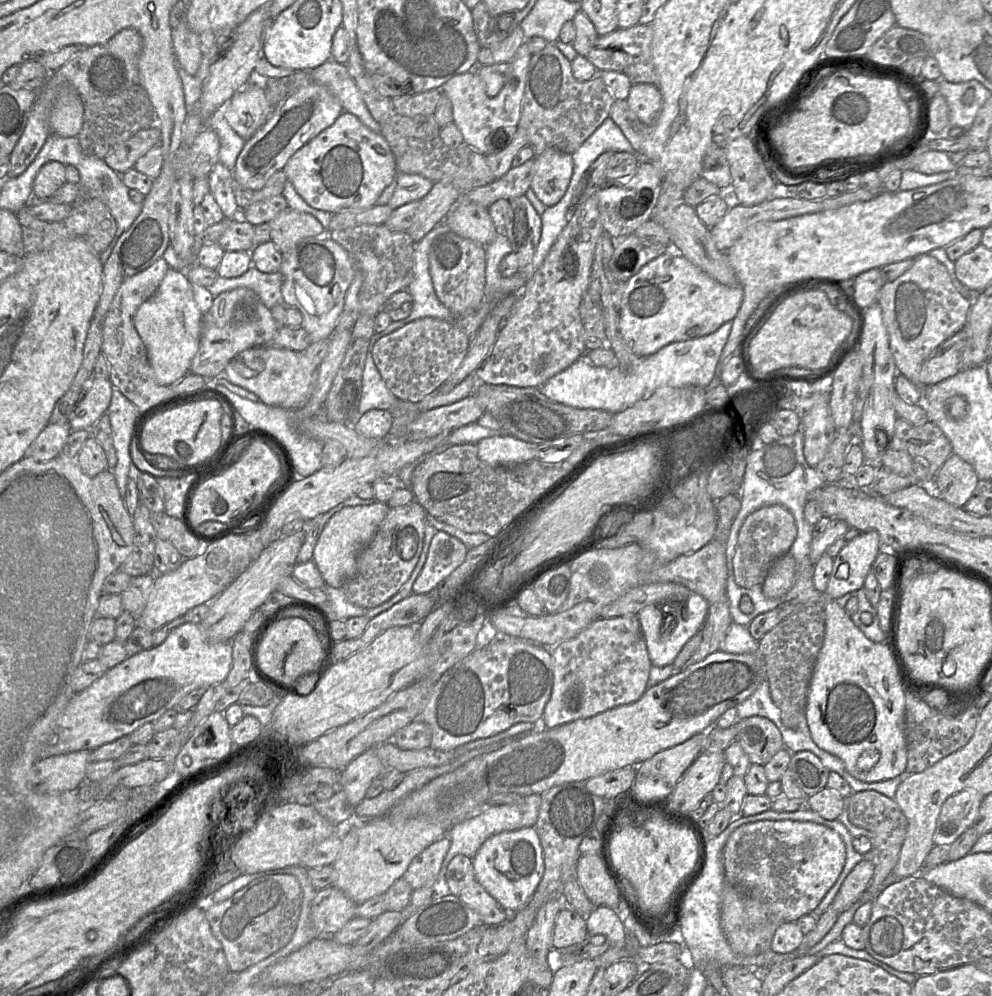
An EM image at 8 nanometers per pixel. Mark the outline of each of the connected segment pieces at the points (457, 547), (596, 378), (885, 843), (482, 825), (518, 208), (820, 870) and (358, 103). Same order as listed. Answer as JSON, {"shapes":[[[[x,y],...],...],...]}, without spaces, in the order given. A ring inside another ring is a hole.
{"shapes":[[[[437,530],[432,538],[426,562],[413,584],[412,592],[429,593],[465,561],[468,551],[462,541]]],[[[730,320],[706,336],[668,344],[655,354],[639,357],[637,365],[632,365],[632,368],[595,366],[587,360],[587,355],[584,354],[538,388],[546,397],[555,402],[576,408],[602,409],[612,414],[629,408],[662,387],[696,385],[706,388],[714,378],[716,366],[732,326],[733,320]]],[[[876,791],[852,792],[849,796],[848,820],[856,827],[873,833],[872,848],[875,871],[867,889],[859,901],[874,901],[881,891],[881,885],[896,866],[902,845],[906,838],[908,821],[895,800]]],[[[532,794],[524,797],[524,804],[517,806],[516,804],[502,804],[487,806],[480,813],[451,826],[447,833],[451,844],[447,854],[443,860],[443,868],[439,878],[437,878],[434,888],[436,896],[448,895],[446,884],[446,871],[450,861],[456,855],[465,855],[469,858],[473,858],[482,844],[492,835],[498,834],[504,831],[514,831],[524,827],[534,827],[536,824],[539,807],[541,804],[541,795]]],[[[526,195],[510,199],[509,219],[504,234],[518,256],[520,270],[533,260],[541,234],[542,220]]],[[[764,820],[744,824],[733,831],[733,833],[729,836],[723,850],[723,864],[726,884],[732,885],[736,891],[740,893],[742,886],[747,887],[748,891],[745,892],[744,895],[765,905],[771,911],[771,913],[776,915],[782,922],[796,922],[800,917],[811,914],[838,879],[845,865],[845,861],[846,848],[842,838],[838,833],[826,826],[817,823],[799,822],[792,820]]],[[[328,60],[308,71],[313,83],[326,87],[341,103],[343,111],[355,115],[371,131],[380,134],[380,124],[370,114],[346,64]]]]}

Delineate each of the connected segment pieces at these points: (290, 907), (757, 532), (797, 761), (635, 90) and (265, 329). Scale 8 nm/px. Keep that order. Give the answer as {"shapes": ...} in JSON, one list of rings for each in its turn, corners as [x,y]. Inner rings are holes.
{"shapes":[[[[272,874],[254,879],[225,901],[203,907],[211,931],[223,947],[230,973],[238,974],[289,943],[301,902],[302,889],[296,877]]],[[[782,505],[762,507],[751,513],[741,526],[733,557],[734,580],[743,588],[762,585],[769,599],[783,598],[793,587],[796,562],[788,553],[797,536],[792,513]]],[[[810,751],[792,753],[787,769],[792,771],[795,781],[807,797],[827,787],[830,771]]],[[[648,83],[633,84],[626,100],[631,111],[646,126],[655,123],[663,105],[658,87]]],[[[236,288],[219,294],[208,312],[202,315],[199,349],[191,362],[190,373],[204,379],[220,377],[238,353],[253,347],[271,345],[278,328],[279,324],[273,318],[271,310],[253,290]]]]}

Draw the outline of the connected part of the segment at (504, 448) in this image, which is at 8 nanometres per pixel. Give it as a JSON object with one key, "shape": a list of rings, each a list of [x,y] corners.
{"shape":[[[511,435],[481,439],[477,444],[478,457],[489,465],[510,465],[535,458],[534,446]]]}

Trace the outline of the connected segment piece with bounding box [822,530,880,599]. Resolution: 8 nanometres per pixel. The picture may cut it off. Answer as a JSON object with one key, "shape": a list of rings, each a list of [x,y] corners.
{"shape":[[[876,530],[861,532],[833,558],[833,567],[824,593],[838,599],[863,588],[867,574],[880,553],[880,538]]]}

